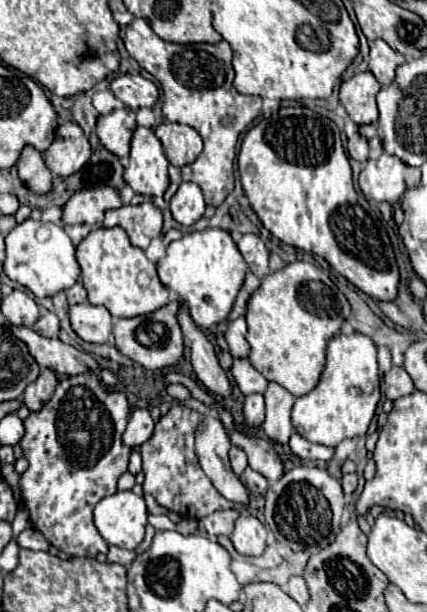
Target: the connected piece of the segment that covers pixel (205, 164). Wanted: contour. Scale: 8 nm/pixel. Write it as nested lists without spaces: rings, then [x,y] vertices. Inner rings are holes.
[[[135,19],[131,25],[127,25],[123,43],[129,55],[161,83],[163,115],[171,123],[185,123],[193,127],[203,137],[205,147],[201,155],[193,163],[181,167],[183,181],[197,183],[207,205],[221,205],[227,193],[233,189],[235,143],[261,111],[261,97],[237,93],[233,87],[235,71],[231,67],[229,43],[169,43],[163,41],[145,19]]]

